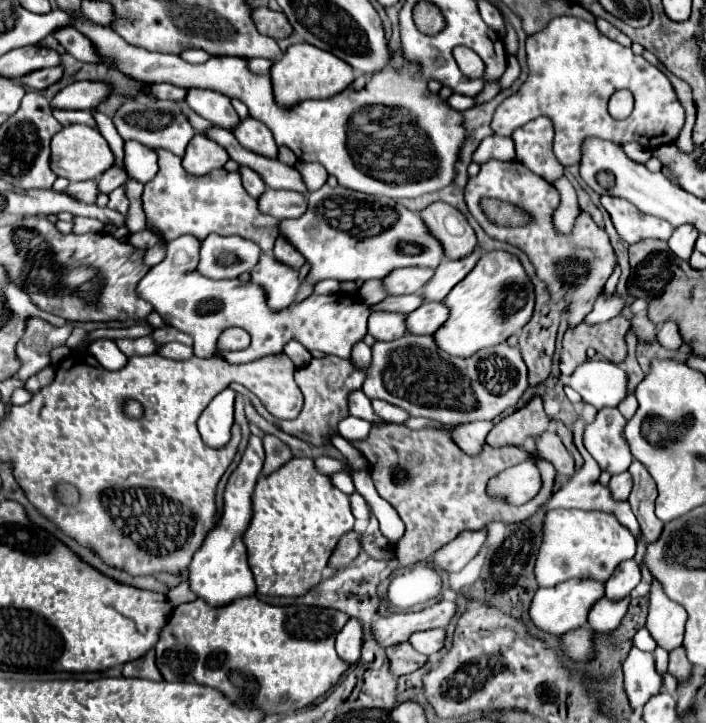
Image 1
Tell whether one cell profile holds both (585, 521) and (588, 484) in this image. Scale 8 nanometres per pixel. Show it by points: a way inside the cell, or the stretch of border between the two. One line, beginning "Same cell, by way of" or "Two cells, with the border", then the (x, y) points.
Two cells, with the border (548, 511), (564, 508), (587, 512), (604, 512), (615, 516), (620, 525), (625, 526), (636, 539)

